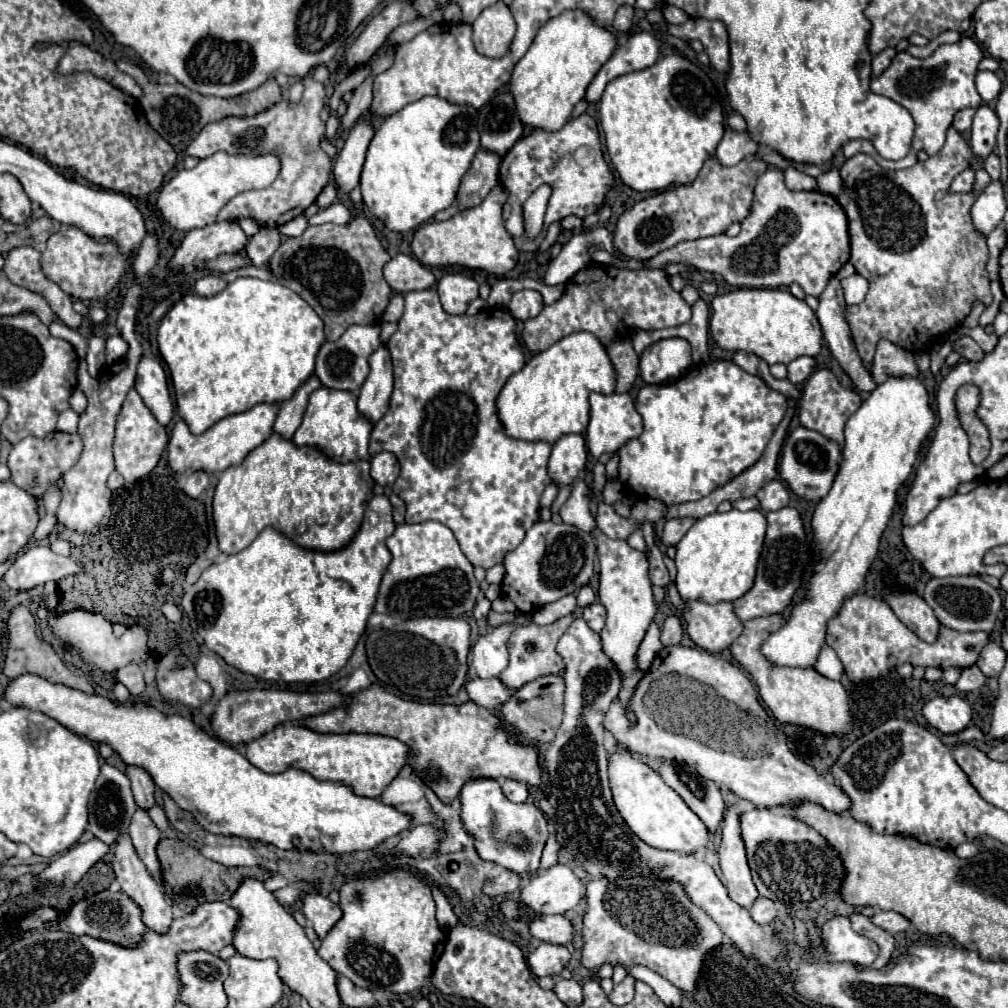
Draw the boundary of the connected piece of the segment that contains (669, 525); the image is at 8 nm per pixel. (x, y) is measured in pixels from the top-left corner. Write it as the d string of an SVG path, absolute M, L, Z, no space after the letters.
M690 518L668 520L668 522L664 524L664 532L662 532L662 544L664 544L664 548L676 546L694 522L696 522L696 520L690 520Z

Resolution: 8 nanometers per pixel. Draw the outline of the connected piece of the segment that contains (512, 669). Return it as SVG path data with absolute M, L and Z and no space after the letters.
M568 614L560 620L556 620L554 624L550 626L538 626L534 622L526 624L526 626L516 626L514 632L510 634L510 640L508 640L508 652L510 652L510 664L504 668L504 672L500 674L500 680L516 690L528 682L534 682L542 676L548 676L548 674L562 674L562 658L556 654L554 646L558 642L558 638L562 636L562 632L566 632L566 628L572 624L574 620L574 614Z

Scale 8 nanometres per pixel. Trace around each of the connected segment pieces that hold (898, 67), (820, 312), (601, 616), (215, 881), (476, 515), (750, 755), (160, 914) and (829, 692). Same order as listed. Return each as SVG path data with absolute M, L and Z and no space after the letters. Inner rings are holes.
M962 36L960 42L938 46L924 60L914 58L908 52L898 52L896 58L892 60L892 64L880 76L872 78L870 90L874 94L882 94L882 96L898 102L912 114L912 118L916 122L916 130L914 130L914 142L912 142L908 156L898 162L884 160L882 156L878 156L878 152L872 148L872 142L868 142L868 140L848 142L844 146L844 156L852 158L858 152L866 152L886 170L902 170L902 168L910 168L910 166L918 164L920 150L934 156L944 146L946 130L950 128L954 114L962 108L968 108L968 106L980 108L984 104L974 86L974 76L976 76L976 70L978 70L978 64L982 62L982 58L984 58L984 54L982 54L980 46L968 36Z
M834 276L828 286L826 286L826 292L822 292L822 296L818 298L820 300L820 306L816 310L816 316L820 320L820 326L822 326L822 334L824 334L824 340L828 342L828 348L832 350L834 358L840 362L840 366L848 372L848 376L854 380L854 388L860 390L860 392L872 392L878 384L874 382L874 378L870 376L870 372L864 370L862 366L862 360L854 348L854 342L852 342L852 336L850 336L850 328L844 320L844 310L846 310L846 302L844 302L844 290L842 290L842 284L840 280Z
M596 600L594 604L590 604L590 606L586 606L586 608L584 608L582 618L588 622L588 626L590 626L594 632L600 632L600 630L604 628L606 610L604 610L604 606L602 606L602 604Z
M162 838L158 844L158 860L162 864L164 872L164 890L168 898L182 908L184 912L192 912L196 906L202 904L202 900L224 900L228 902L236 888L242 884L246 878L256 878L256 880L268 880L272 874L260 866L254 868L228 868L222 866L214 860L204 858L198 848L178 842L178 838Z
M426 288L426 290L420 290L420 292L408 292L404 296L406 300L406 310L398 322L398 332L394 332L394 336L388 340L388 350L390 350L390 356L392 356L392 366L394 366L394 392L392 392L392 398L390 398L390 408L388 412L384 414L384 418L374 424L372 428L372 434L370 434L370 448L368 452L370 454L378 454L378 452L392 452L398 462L400 462L400 476L396 480L396 488L392 486L392 490L406 502L406 522L412 524L412 522L426 522L426 520L436 520L436 522L442 522L444 526L448 526L462 552L466 554L466 558L472 562L472 566L482 566L484 570L496 566L496 564L502 564L506 552L512 552L524 538L526 530L538 520L538 510L540 510L540 496L546 488L546 484L550 484L550 478L548 478L548 472L546 472L546 464L548 464L548 456L550 456L550 450L552 446L546 444L546 442L524 442L524 440L514 440L514 438L508 438L498 422L498 414L496 414L496 398L502 390L502 386L506 384L506 380L518 372L522 366L524 366L524 354L522 354L522 346L516 338L516 320L510 316L508 310L486 310L478 316L466 316L466 314L460 314L460 316L452 316L448 312L444 312L440 300L438 300L438 292L434 292L436 288ZM468 480L470 482L470 492L468 492L468 498L466 498L466 504L464 508L458 508L454 504L448 504L446 502L446 490L452 488L452 486L458 486L460 482Z
M680 644L666 646L658 652L650 670L640 680L628 708L632 708L636 714L634 726L628 724L626 708L618 704L618 700L614 700L614 704L610 706L604 718L604 726L630 752L662 760L684 762L690 768L694 768L702 778L712 780L726 790L732 790L732 794L750 800L756 806L796 808L802 802L810 802L836 814L850 814L850 796L832 778L818 774L812 766L798 760L788 750L784 736L778 732L774 722L768 718L766 710L760 706L754 684L750 682L744 670L740 670L736 664L730 664L728 660L708 654L702 648L688 648Z
M122 834L118 838L118 842L116 842L112 866L114 866L114 874L116 874L116 880L118 880L120 888L122 888L122 892L126 892L142 908L142 920L144 920L144 924L150 930L166 932L168 926L170 926L170 922L172 922L172 906L166 904L164 894L162 894L162 888L158 888L158 884L154 884L154 880L150 880L150 874L146 872L142 860L134 852L134 846L130 844L128 834Z
M764 616L758 620L748 620L744 624L742 634L730 646L734 658L752 674L762 700L772 710L778 722L796 724L810 730L818 730L822 736L840 736L846 738L854 732L854 718L850 712L848 692L840 682L826 680L816 670L802 668L786 668L786 666L770 666L768 660L760 654L760 646L766 636L778 630L784 624L784 616Z

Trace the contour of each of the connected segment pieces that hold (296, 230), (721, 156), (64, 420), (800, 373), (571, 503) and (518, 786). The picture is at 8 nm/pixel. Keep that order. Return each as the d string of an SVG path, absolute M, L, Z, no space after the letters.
M300 214L300 216L292 218L290 222L282 224L278 230L280 230L284 236L300 236L306 228L308 228L308 220L306 220L304 214Z
M726 130L722 142L716 148L716 158L722 166L734 166L742 158L752 156L758 150L758 144L748 136L748 132Z
M68 408L68 410L64 410L64 412L60 414L56 428L58 428L60 432L76 432L76 424L78 424L78 414L76 414L72 408Z
M800 356L788 364L788 380L792 384L802 384L814 370L816 360L812 356Z
M578 478L572 484L570 498L560 508L562 520L584 532L592 532L596 528L596 520L590 516L590 510L588 510L588 494L590 494L588 484L582 478Z
M506 778L502 780L502 792L510 802L526 802L528 798L528 786L524 782Z

